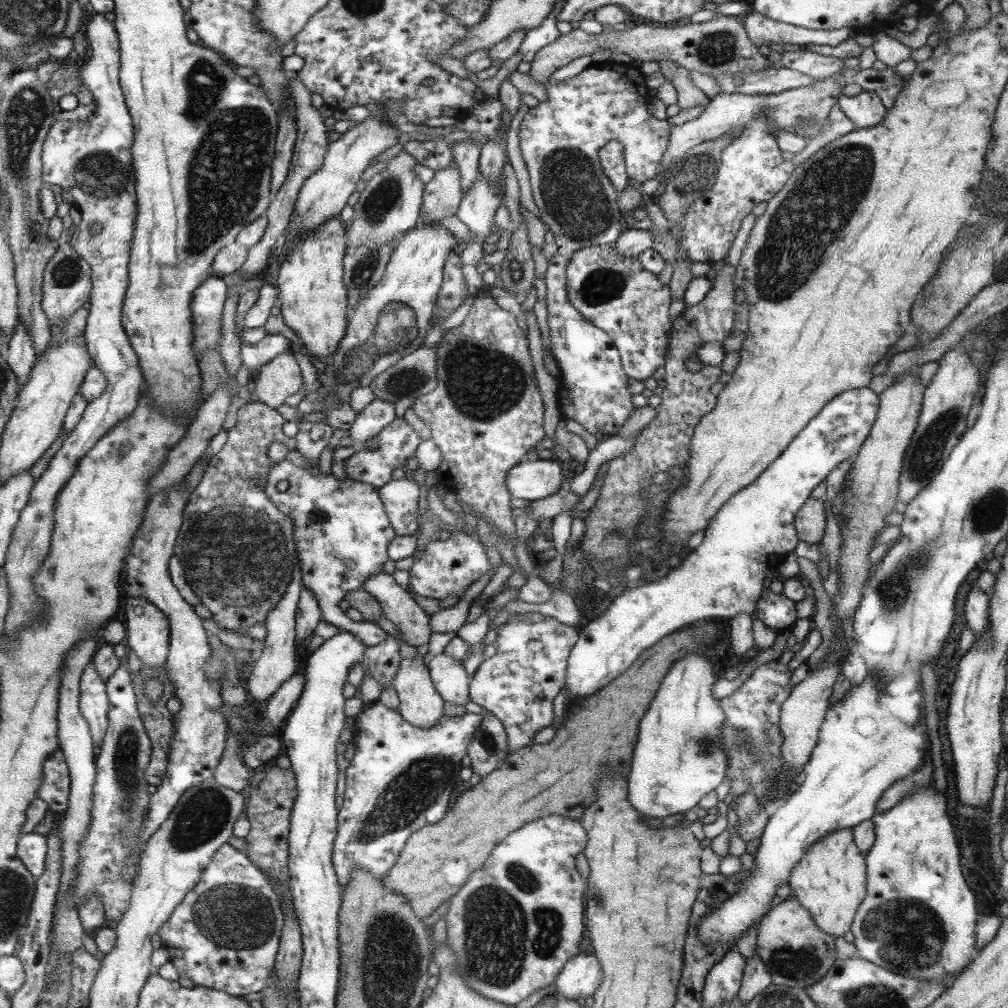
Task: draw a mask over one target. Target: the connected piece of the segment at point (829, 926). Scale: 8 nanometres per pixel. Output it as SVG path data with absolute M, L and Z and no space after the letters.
M851 828L830 832L794 865L788 885L793 896L812 913L825 933L844 936L853 926L858 907L866 896L866 860L855 842Z

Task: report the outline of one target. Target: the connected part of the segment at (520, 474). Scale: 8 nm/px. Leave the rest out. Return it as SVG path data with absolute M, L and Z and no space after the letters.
M555 457L526 460L514 465L506 475L510 498L541 500L558 492L565 480L562 464Z

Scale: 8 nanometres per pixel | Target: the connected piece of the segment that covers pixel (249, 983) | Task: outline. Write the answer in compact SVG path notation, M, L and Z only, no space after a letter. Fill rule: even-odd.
M230 844L222 845L214 855L213 862L205 868L201 882L185 896L170 919L158 928L157 935L169 952L170 962L176 967L180 978L190 979L194 984L224 991L243 997L266 988L271 973L276 970L277 953L280 951L285 913L281 900L261 869L242 850Z

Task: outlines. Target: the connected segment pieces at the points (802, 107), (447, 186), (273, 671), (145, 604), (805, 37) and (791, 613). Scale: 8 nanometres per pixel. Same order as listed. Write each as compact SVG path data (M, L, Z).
M862 65L854 67L854 69L842 70L840 79L835 80L826 78L821 81L816 81L812 85L805 87L796 87L792 90L785 90L776 94L726 94L726 92L718 93L710 98L710 102L706 104L705 110L697 116L697 118L685 122L682 125L670 124L670 136L668 136L668 148L662 156L661 166L664 169L666 178L662 180L650 179L643 182L643 194L647 198L655 199L659 196L664 183L667 181L668 168L676 158L681 158L682 155L693 146L699 145L701 142L717 139L720 135L728 132L728 130L736 128L736 126L746 126L748 121L758 117L758 115L766 115L770 119L770 132L776 136L776 132L786 130L794 132L800 136L804 136L804 125L814 119L814 121L824 121L832 106L838 102L839 96L842 95L842 89L850 82L850 78L854 74L858 74L862 69Z
M456 163L438 169L424 185L424 216L420 217L421 222L431 226L440 223L444 217L456 215L462 197L460 169L456 167Z
M297 565L286 595L282 596L282 599L278 601L278 606L270 611L266 619L267 636L262 640L264 648L254 656L247 671L248 693L256 701L268 701L278 688L286 680L292 678L300 668L298 662L296 662L297 655L294 644L296 644L296 610L298 610L302 587L302 571L300 571L300 565Z
M140 598L126 602L126 646L136 653L143 666L162 666L167 663L170 648L170 622L154 604Z
M754 10L742 18L742 25L746 28L746 33L752 39L752 43L758 46L763 44L770 46L770 43L773 42L782 46L784 44L836 46L847 35L842 30L810 30L786 24L782 21L772 20L770 17L764 17Z
M766 589L762 599L757 602L754 617L762 620L766 626L782 632L789 629L792 622L799 622L796 617L796 603L786 595Z

